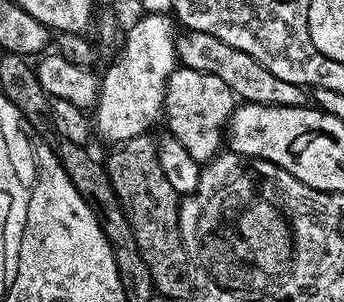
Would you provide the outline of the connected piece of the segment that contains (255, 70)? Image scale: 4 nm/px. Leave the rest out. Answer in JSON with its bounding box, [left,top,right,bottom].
[174,31,308,107]

